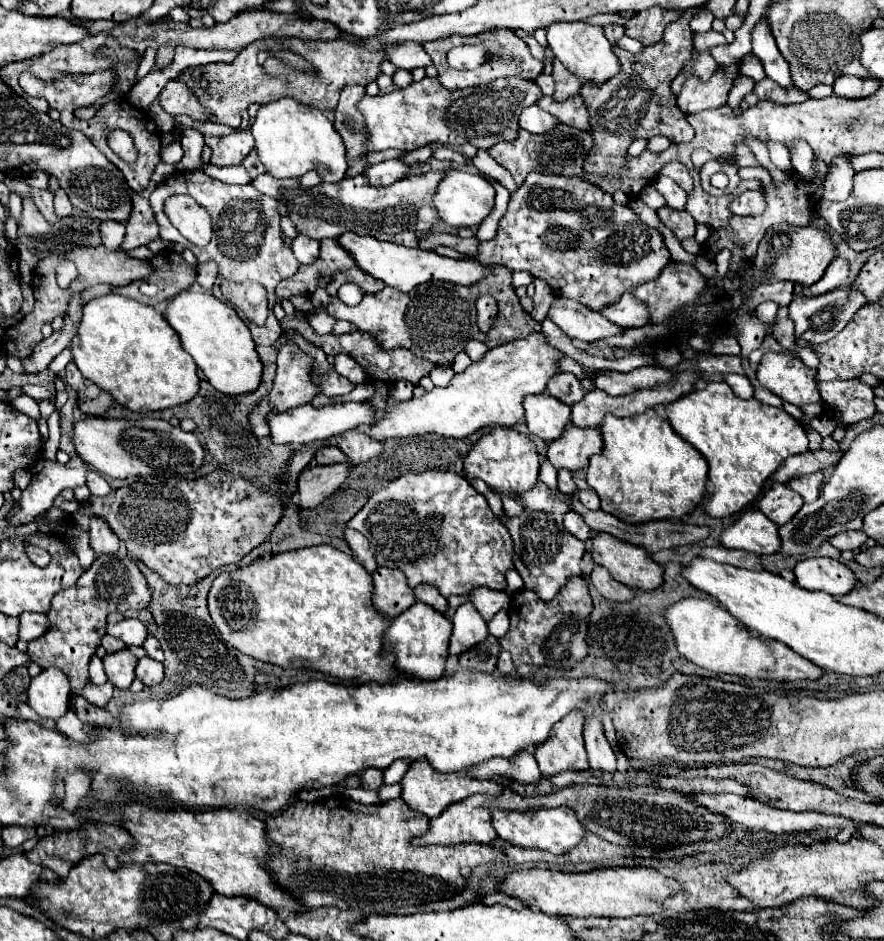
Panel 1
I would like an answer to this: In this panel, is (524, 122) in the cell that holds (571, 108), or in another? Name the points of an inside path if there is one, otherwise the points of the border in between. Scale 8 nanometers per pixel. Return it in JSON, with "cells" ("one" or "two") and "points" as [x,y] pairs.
{"cells":"two","points":[[537,103],[539,108],[558,118],[558,121]]}

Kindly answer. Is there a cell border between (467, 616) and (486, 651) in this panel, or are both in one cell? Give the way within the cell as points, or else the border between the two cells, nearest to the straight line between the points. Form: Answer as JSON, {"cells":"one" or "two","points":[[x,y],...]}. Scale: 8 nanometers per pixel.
{"cells":"two","points":[[458,657],[463,652],[469,650],[469,648],[484,642],[489,635]]}

